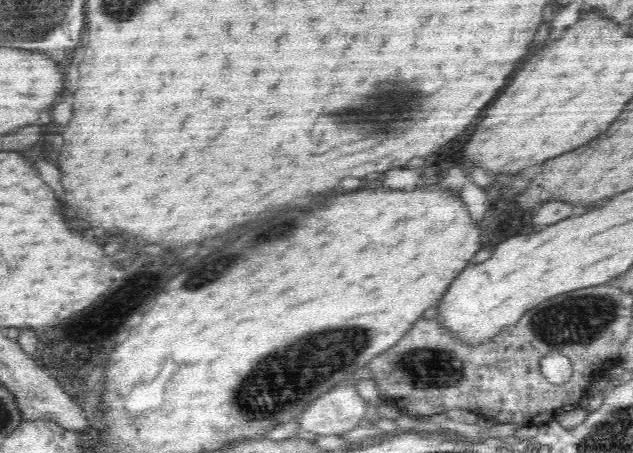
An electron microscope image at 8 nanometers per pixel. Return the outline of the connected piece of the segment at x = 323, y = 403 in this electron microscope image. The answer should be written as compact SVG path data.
M350 381L314 399L296 421L302 432L340 436L359 426L359 421L366 417L366 407L367 403Z

